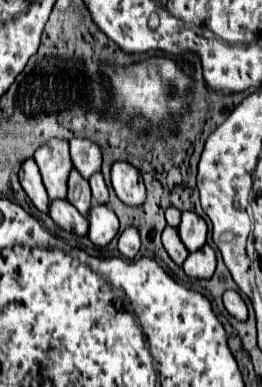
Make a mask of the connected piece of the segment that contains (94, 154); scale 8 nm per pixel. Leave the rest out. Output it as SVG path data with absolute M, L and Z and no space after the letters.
M73 138L73 140L69 140L69 144L71 144L73 166L81 172L83 178L89 178L91 174L101 170L101 150L95 142L83 140L83 138Z

